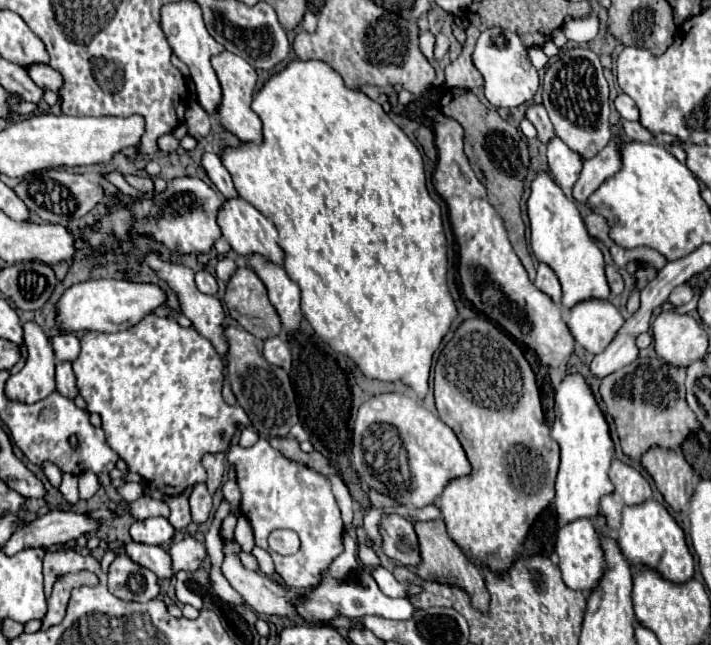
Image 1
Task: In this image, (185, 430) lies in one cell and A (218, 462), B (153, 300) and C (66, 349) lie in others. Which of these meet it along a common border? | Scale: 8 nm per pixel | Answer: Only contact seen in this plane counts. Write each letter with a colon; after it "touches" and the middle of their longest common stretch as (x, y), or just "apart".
A: touches (202, 463)
B: touches (121, 330)
C: touches (79, 350)

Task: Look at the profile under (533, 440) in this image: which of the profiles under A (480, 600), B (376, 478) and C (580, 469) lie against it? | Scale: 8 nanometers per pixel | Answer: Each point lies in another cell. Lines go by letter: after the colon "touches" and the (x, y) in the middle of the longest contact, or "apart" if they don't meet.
A: touches (458, 544)
B: touches (464, 452)
C: touches (559, 460)

